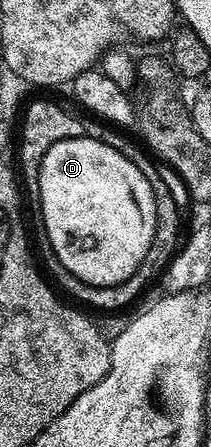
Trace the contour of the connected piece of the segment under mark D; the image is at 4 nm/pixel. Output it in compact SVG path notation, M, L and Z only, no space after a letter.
M84 134L57 142L57 146L49 146L49 154L45 154L39 171L37 204L43 207L43 228L47 231L47 240L51 243L52 250L55 251L52 252L54 259L59 260L61 266L65 266L65 270L69 270L77 278L81 278L81 282L92 284L95 288L108 288L114 284L125 282L131 277L133 270L137 270L141 266L145 254L149 254L149 246L153 242L155 223L157 222L153 190L149 190L149 182L145 182L145 174L141 174L141 170L137 170L137 166L133 166L133 162L129 162L129 158L125 158L116 145L114 148L113 145L106 144L103 140L94 140L90 134Z

